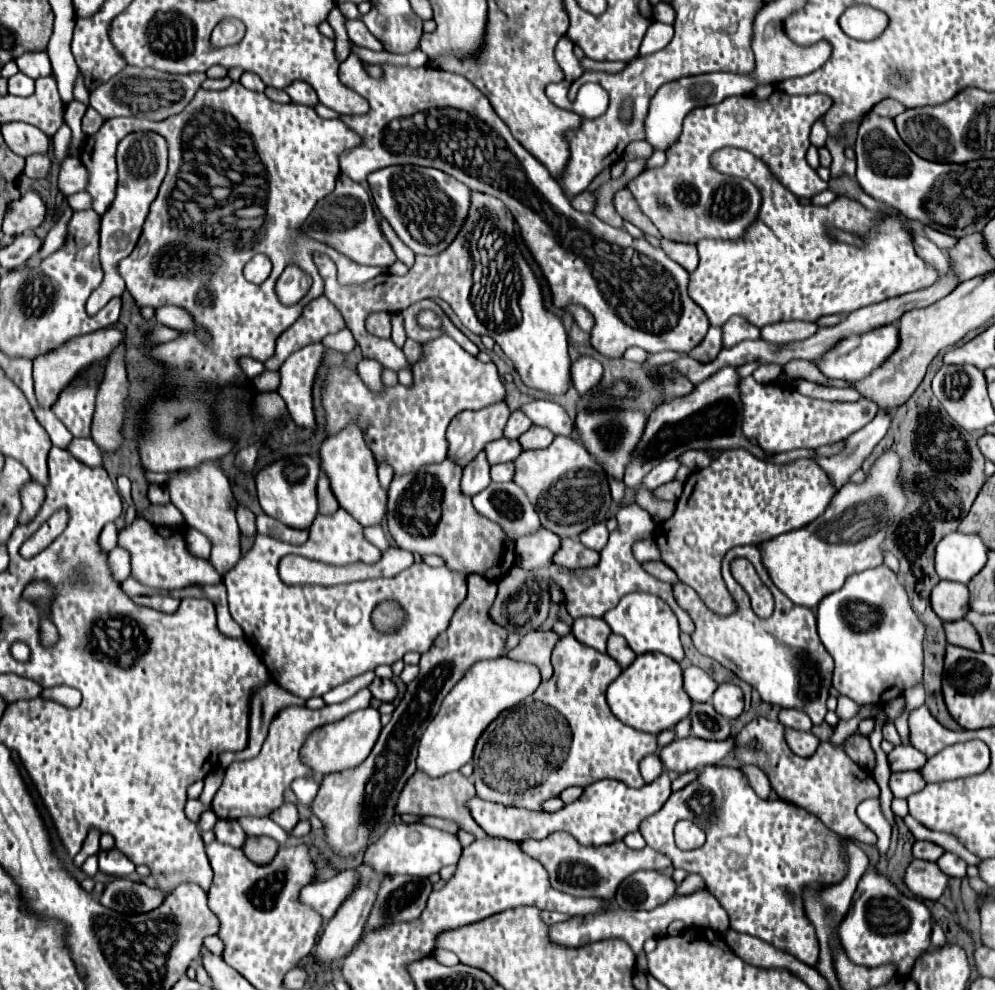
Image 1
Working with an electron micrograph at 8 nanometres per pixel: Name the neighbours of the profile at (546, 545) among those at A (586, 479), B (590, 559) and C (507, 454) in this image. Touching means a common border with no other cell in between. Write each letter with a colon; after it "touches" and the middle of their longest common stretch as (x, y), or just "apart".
A: touches (551, 532)
B: touches (557, 551)
C: apart

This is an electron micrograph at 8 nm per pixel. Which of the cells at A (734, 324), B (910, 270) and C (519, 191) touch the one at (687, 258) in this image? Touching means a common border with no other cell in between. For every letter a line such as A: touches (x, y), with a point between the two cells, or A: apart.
A: apart
B: touches (698, 259)
C: touches (674, 260)

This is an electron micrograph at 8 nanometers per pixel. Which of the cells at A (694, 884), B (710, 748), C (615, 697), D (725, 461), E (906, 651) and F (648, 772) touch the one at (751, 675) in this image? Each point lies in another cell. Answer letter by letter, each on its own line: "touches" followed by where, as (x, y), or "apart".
A: apart
B: apart
C: apart
D: touches (724, 583)
E: touches (825, 647)
F: apart

